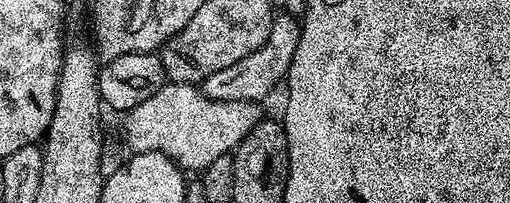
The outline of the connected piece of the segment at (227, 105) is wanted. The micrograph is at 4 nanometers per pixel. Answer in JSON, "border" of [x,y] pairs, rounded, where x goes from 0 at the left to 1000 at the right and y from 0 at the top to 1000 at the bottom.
{"border":[[[327,399],[304,468],[294,473],[282,493],[282,507],[269,517],[245,567],[243,631],[261,754],[306,744],[329,768],[345,818],[363,842],[396,847],[431,768],[453,764],[465,734],[478,670],[486,670],[486,650],[494,650],[494,631],[502,631],[502,611],[516,596],[514,532],[504,502],[424,498],[422,483],[398,463],[378,409]]]}

